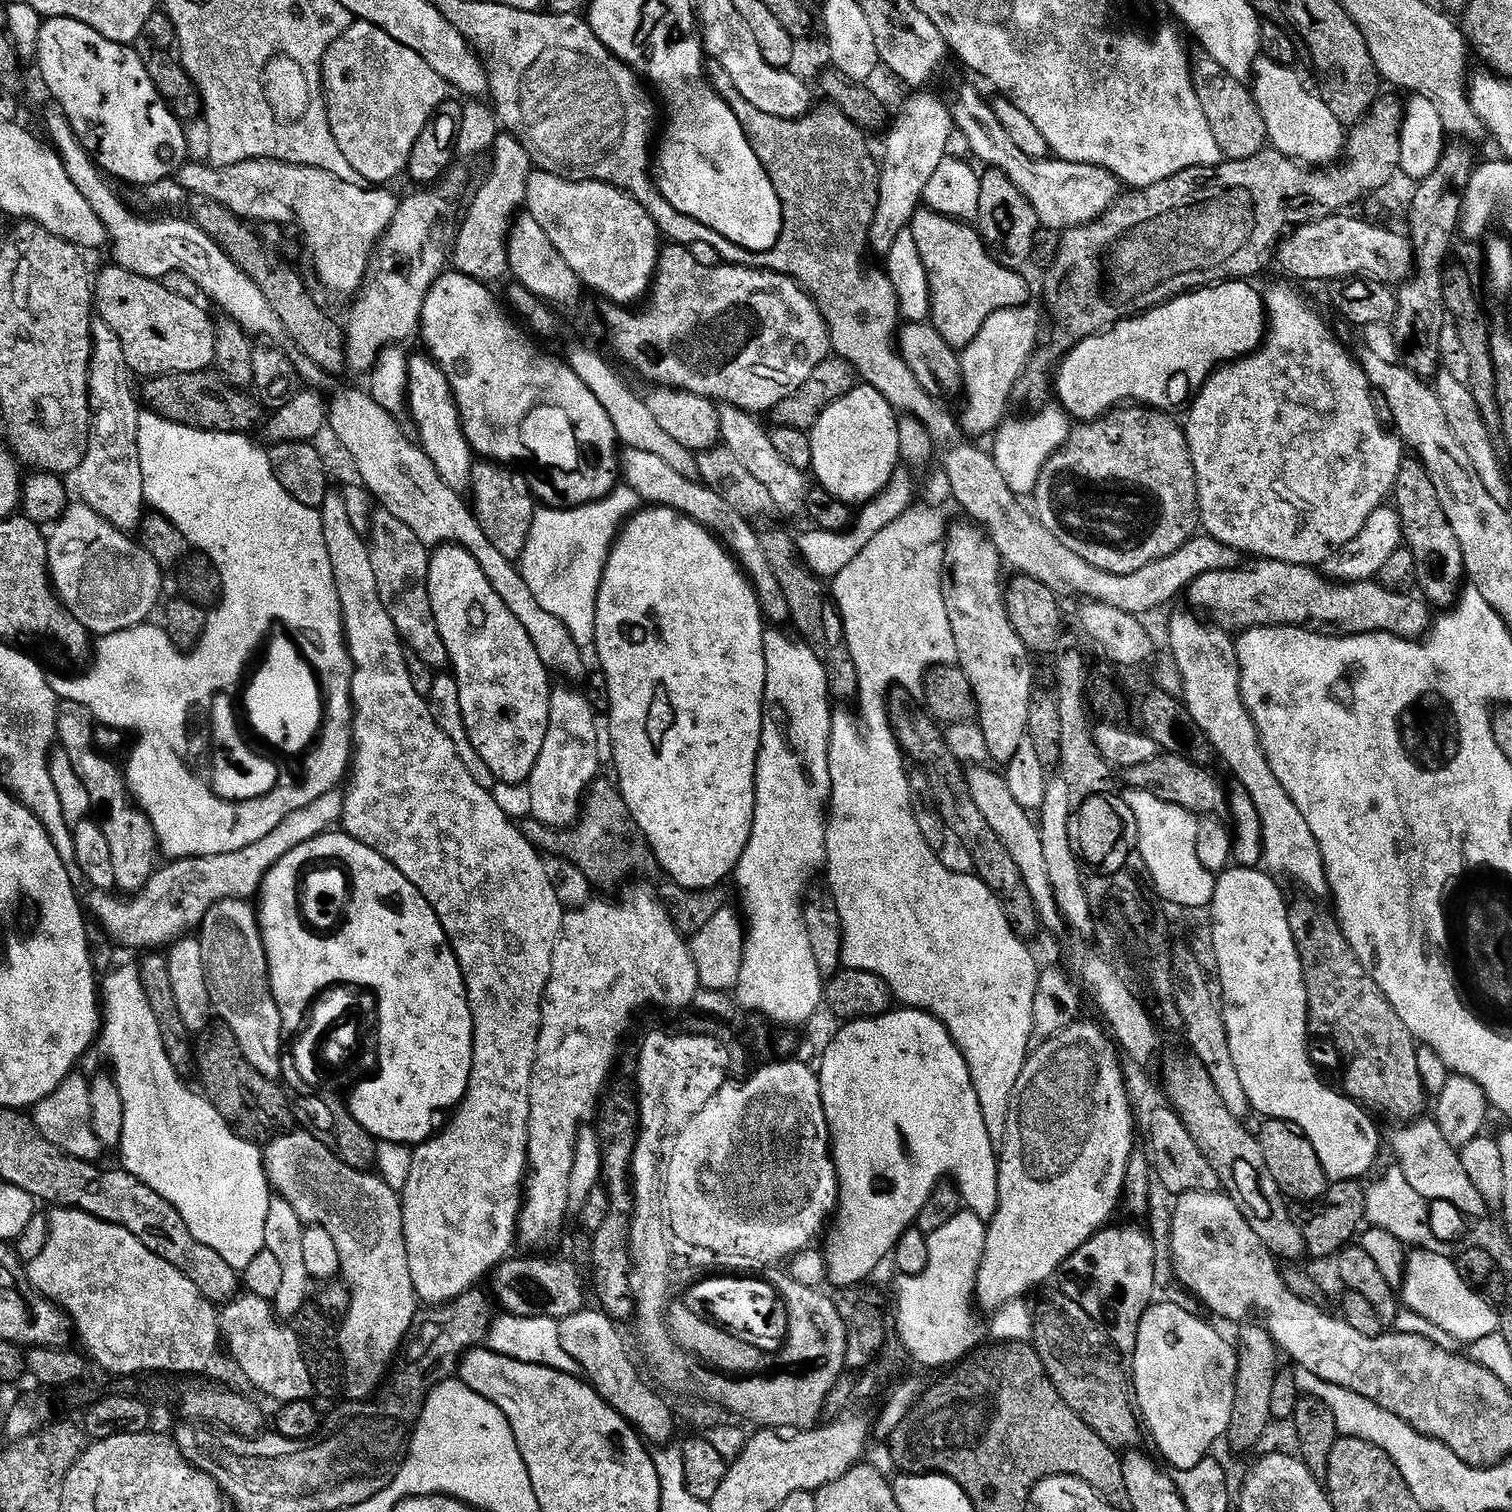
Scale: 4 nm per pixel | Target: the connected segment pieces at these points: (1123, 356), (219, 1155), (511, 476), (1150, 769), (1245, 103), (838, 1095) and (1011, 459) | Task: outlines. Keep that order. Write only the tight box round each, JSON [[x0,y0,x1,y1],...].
[[1054,280,1266,422],[98,971,274,1270],[470,462,534,558],[1125,754,1226,818],[1190,52,1269,161],[818,1006,1000,1288],[990,406,1070,498]]

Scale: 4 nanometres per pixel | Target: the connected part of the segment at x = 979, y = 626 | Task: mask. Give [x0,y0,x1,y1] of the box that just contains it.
[944,522,1034,766]

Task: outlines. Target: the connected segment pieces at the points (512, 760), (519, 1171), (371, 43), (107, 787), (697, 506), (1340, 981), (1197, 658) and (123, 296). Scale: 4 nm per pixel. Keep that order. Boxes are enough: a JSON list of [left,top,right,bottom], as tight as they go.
[[428,543,553,784],[319,490,566,1306],[322,19,450,186],[57,700,158,894],[622,448,789,622],[1288,899,1424,1122],[1168,610,1330,898],[94,266,216,378]]

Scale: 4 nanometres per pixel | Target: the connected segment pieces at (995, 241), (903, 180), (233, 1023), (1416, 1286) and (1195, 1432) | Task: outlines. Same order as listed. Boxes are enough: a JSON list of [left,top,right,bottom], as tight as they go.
[[974,170,1042,269],[868,90,956,256],[198,899,286,1081],[1400,1249,1501,1346],[1130,1302,1238,1469]]

